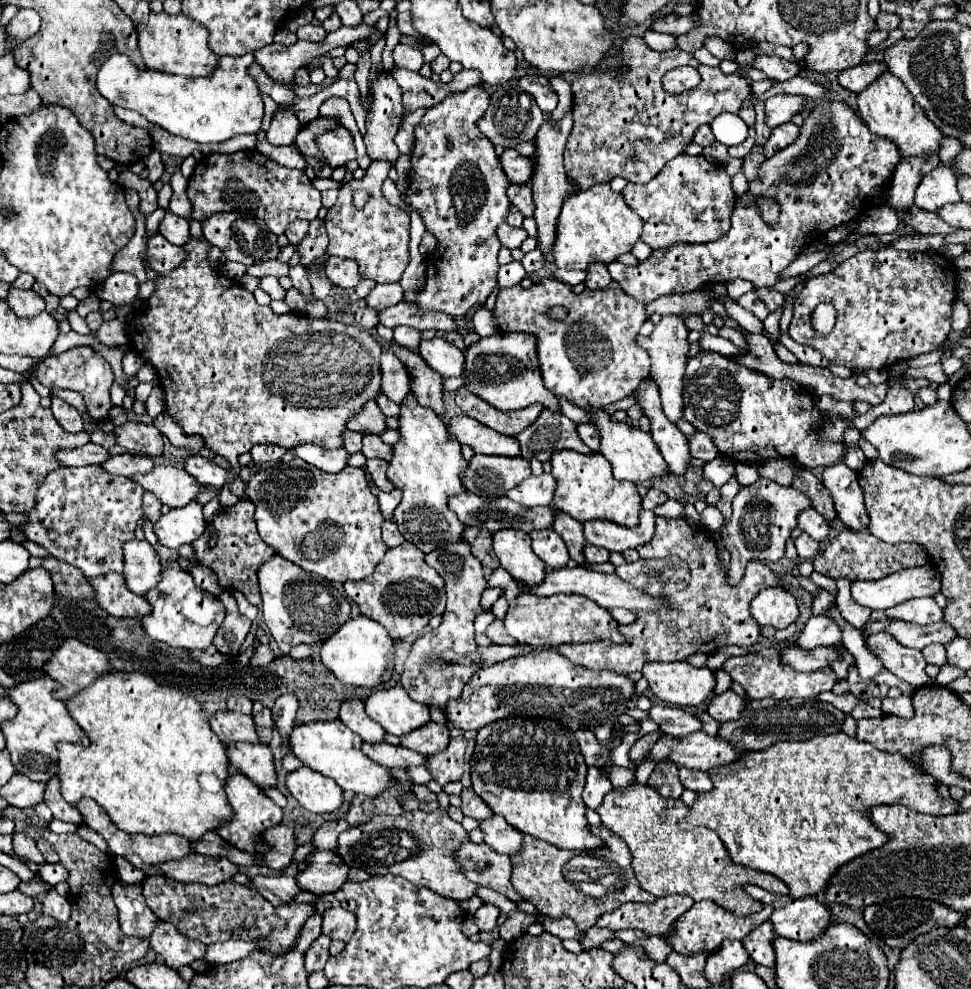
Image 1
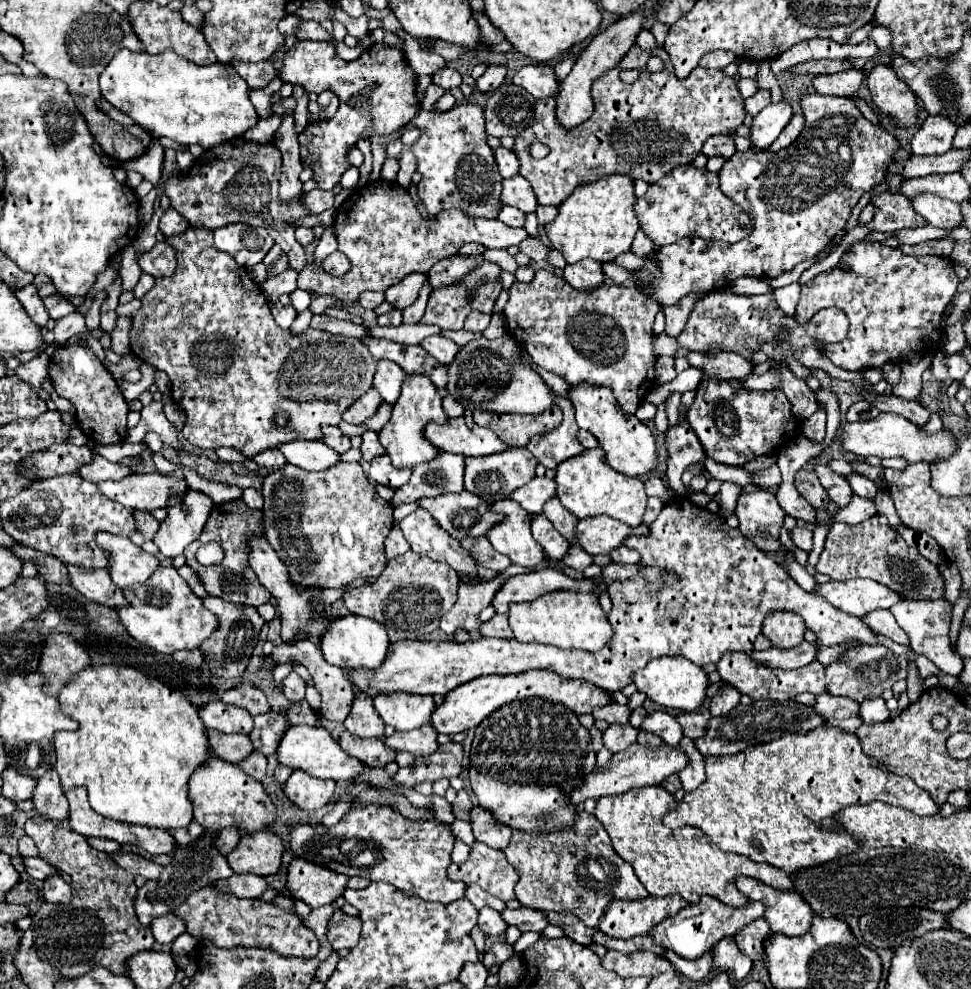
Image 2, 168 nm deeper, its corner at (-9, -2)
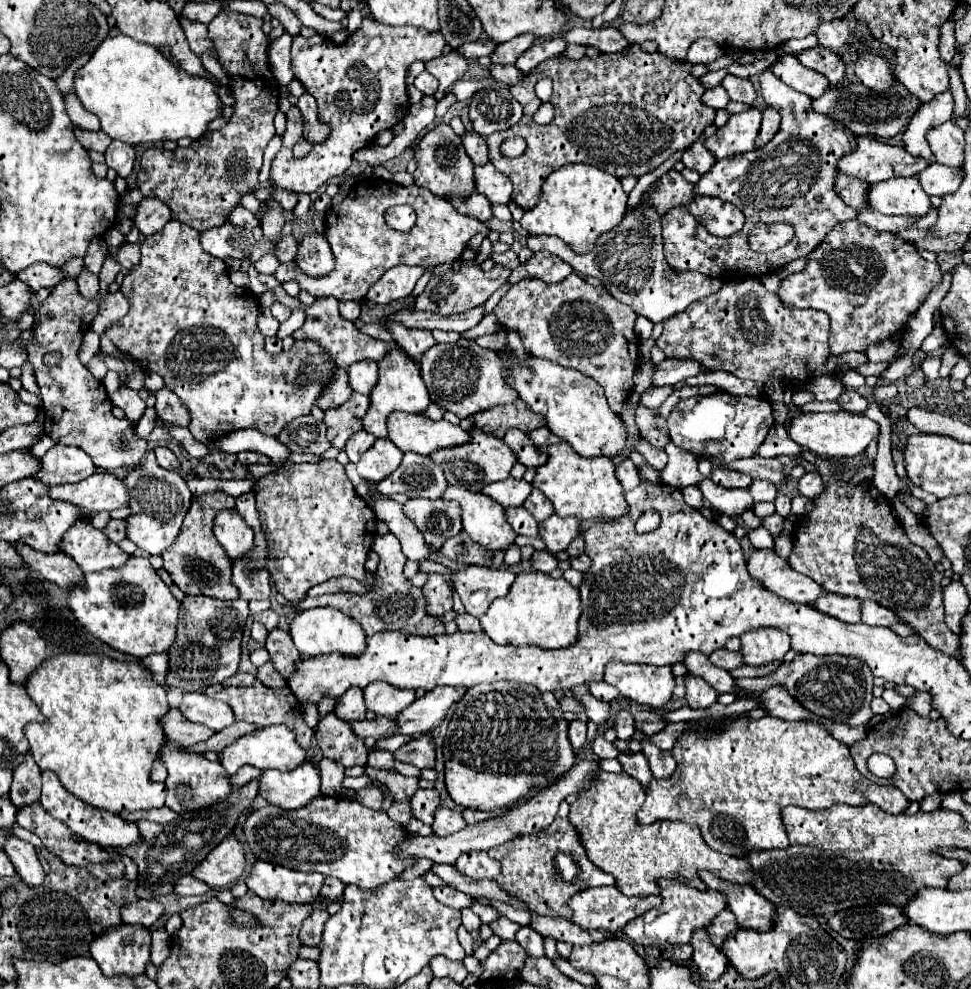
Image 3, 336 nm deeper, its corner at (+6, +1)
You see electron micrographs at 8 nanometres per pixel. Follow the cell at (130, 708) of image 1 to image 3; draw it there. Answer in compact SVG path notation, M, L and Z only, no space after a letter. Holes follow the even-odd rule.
M63 652L47 658L29 678L27 694L47 716L47 722L25 728L31 756L43 772L55 772L79 800L113 814L165 806L165 782L151 780L151 764L167 742L161 718L169 704L165 688L145 668L95 654Z

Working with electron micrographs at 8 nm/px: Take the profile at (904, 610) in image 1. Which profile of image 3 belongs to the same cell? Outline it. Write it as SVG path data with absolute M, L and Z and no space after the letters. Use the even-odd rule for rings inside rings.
M865 600L863 602L863 606L861 606L861 620L863 620L863 624L885 626L885 628L889 628L895 622L901 622L901 618L893 610L885 608L885 606L881 606L881 604L873 602L873 600Z

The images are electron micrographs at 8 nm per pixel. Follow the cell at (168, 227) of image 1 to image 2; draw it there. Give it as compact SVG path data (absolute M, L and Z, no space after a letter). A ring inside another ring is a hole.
M166 209L164 211L164 215L162 215L162 219L160 219L160 231L166 235L166 237L172 237L172 235L176 235L176 233L182 233L182 231L186 231L188 229L188 221L180 215L180 213L176 213L176 209Z

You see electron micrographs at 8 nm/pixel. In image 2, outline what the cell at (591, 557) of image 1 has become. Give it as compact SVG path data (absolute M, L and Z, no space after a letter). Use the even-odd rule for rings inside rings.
M572 543L568 549L568 555L562 557L562 563L576 569L576 571L584 571L588 565L592 565L592 557L580 545Z

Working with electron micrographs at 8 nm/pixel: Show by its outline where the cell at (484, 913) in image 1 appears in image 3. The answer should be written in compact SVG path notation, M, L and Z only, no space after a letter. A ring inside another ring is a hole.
M463 908L461 914L463 914L463 926L465 926L469 932L477 932L477 930L481 928L481 920L477 918L477 914L475 914L471 908Z

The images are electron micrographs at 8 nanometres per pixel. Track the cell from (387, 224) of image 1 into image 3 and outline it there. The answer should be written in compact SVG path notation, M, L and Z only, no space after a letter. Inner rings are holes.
M367 180L357 184L357 188L337 206L331 206L327 210L325 220L329 242L345 242L345 250L337 248L335 254L335 268L327 276L311 278L301 272L301 268L295 266L295 262L281 264L277 268L275 278L279 282L295 280L303 290L317 298L333 296L337 300L363 300L367 296L367 290L393 266L397 264L409 264L409 266L421 266L431 268L449 260L455 260L461 256L461 252L467 248L467 242L475 234L489 234L491 228L487 228L485 222L459 214L449 202L443 198L437 198L425 188L417 186L399 186L395 182L385 180ZM397 204L409 204L417 212L417 222L411 230L401 232L385 222L385 210L387 206Z

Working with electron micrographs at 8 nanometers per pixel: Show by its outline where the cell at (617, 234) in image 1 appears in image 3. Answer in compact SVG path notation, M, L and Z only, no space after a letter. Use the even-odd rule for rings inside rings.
M569 164L549 174L539 204L527 210L519 224L529 234L557 236L565 244L569 244L573 252L585 254L593 250L601 234L621 224L625 216L625 204L627 204L627 194L623 192L621 182L615 176L589 164Z

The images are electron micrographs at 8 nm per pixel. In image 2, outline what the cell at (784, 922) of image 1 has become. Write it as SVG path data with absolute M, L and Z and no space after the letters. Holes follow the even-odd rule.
M736 877L736 887L748 899L758 899L764 903L764 919L770 925L772 933L782 933L788 937L804 935L812 925L812 909L806 905L798 893L772 889L752 877Z

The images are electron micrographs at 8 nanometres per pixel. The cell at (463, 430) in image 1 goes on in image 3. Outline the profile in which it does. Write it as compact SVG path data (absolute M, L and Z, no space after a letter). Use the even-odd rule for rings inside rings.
M389 414L389 440L403 452L433 454L443 448L471 442L471 434L447 420L431 420L419 414Z

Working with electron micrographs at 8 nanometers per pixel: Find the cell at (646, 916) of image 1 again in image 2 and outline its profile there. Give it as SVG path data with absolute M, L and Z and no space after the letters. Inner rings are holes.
M680 895L668 897L646 897L636 901L612 899L608 909L600 917L598 929L606 935L628 939L634 935L646 935L654 925L666 917L676 915L688 903Z

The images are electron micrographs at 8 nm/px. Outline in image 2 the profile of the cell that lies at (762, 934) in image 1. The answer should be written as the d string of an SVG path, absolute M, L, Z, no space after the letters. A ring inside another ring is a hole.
M760 917L760 919L748 923L744 929L740 929L740 933L736 933L734 941L736 941L738 949L744 951L744 955L748 955L752 961L760 961L764 955L764 939L768 935L770 935L770 927Z

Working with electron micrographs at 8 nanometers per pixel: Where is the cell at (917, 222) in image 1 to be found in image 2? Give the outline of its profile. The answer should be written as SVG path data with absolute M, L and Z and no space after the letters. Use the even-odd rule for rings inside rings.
M874 193L870 197L874 219L868 223L874 231L896 231L906 227L922 227L926 221L918 217L910 199L902 193Z

